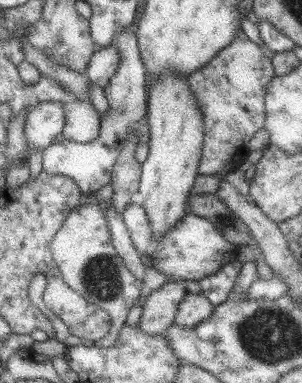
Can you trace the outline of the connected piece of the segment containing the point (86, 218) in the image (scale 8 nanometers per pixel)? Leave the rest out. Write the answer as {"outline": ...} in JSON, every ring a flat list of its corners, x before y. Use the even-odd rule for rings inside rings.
{"outline":[[99,203,76,205,66,215,66,218,60,224,60,228,56,230,49,247,52,260,58,267,62,280,90,304,102,308,109,315,110,330,107,335,104,335,104,338,97,341,82,340,72,335,69,328,58,317,51,314,43,304,42,294,47,283,43,274,36,274,30,280,27,295,31,304,36,306,52,323,55,329,53,337,58,342,63,342,67,347,81,344,108,348,108,346,114,345,120,329,125,324,124,321,130,308,140,296,142,283,128,271,128,267,124,265,124,261,116,254,112,246,110,232,108,232,108,222,106,222,106,216,104,216,104,204,102,206]]}

